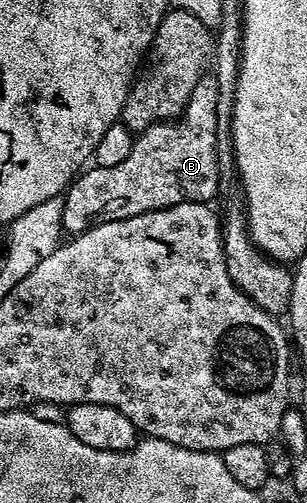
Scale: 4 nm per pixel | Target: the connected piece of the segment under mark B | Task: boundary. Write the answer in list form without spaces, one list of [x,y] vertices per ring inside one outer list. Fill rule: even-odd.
[[[205,72],[194,84],[194,92],[190,92],[190,100],[183,114],[175,120],[155,122],[135,135],[130,156],[122,160],[122,164],[113,166],[93,165],[87,172],[72,179],[69,187],[62,194],[64,211],[61,214],[63,229],[75,236],[97,220],[119,218],[130,214],[140,214],[143,210],[163,209],[165,206],[176,206],[179,202],[208,202],[217,197],[218,157],[216,139],[220,126],[220,82]]]

